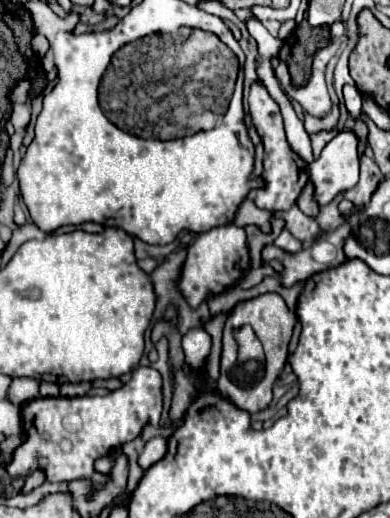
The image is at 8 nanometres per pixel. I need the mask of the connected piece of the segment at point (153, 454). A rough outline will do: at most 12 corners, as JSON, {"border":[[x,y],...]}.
{"border":[[151,438],[139,454],[139,466],[149,468],[167,452],[167,440]]}

